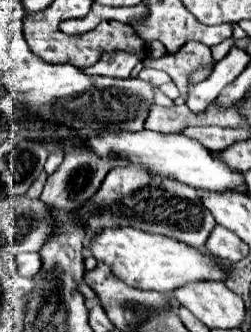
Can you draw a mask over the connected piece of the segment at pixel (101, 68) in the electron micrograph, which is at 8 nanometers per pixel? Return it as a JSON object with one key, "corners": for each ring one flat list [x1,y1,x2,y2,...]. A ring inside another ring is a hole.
{"corners":[[104,55,104,59,100,59,96,65,82,69,82,73,86,75,102,75,102,77,116,77,116,79,128,79,134,65,140,63,140,59,136,59,134,55]]}

